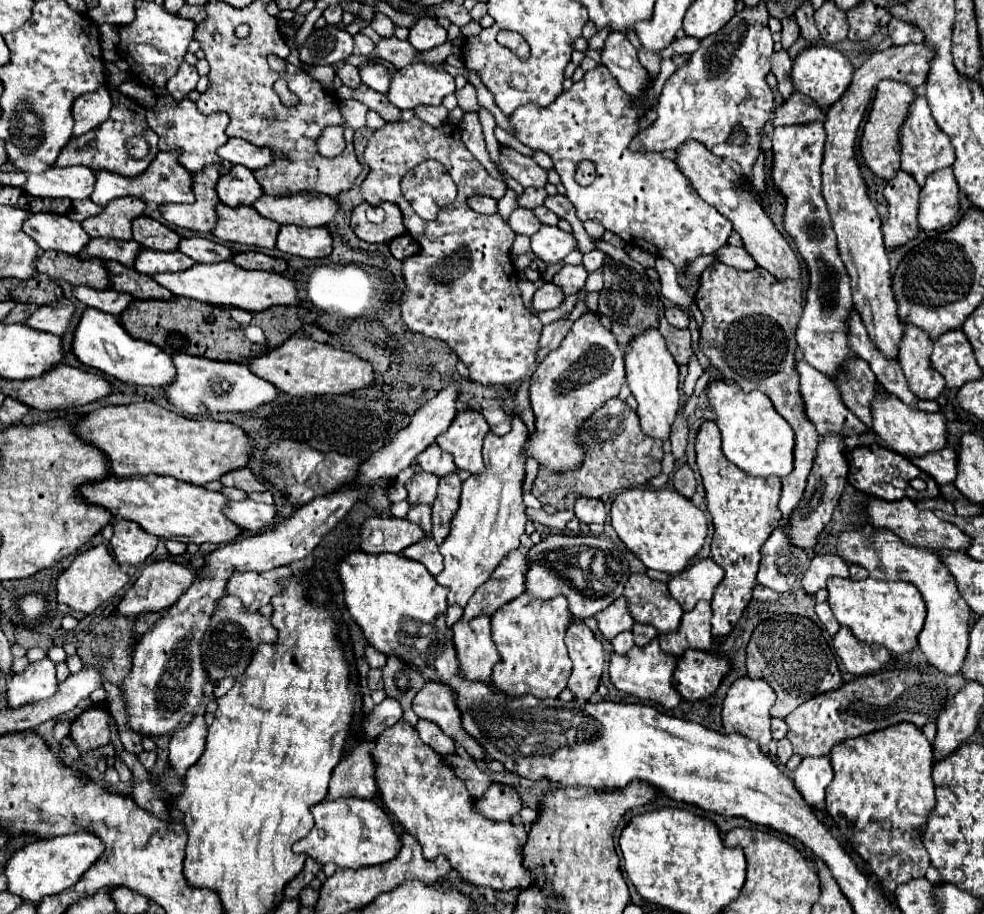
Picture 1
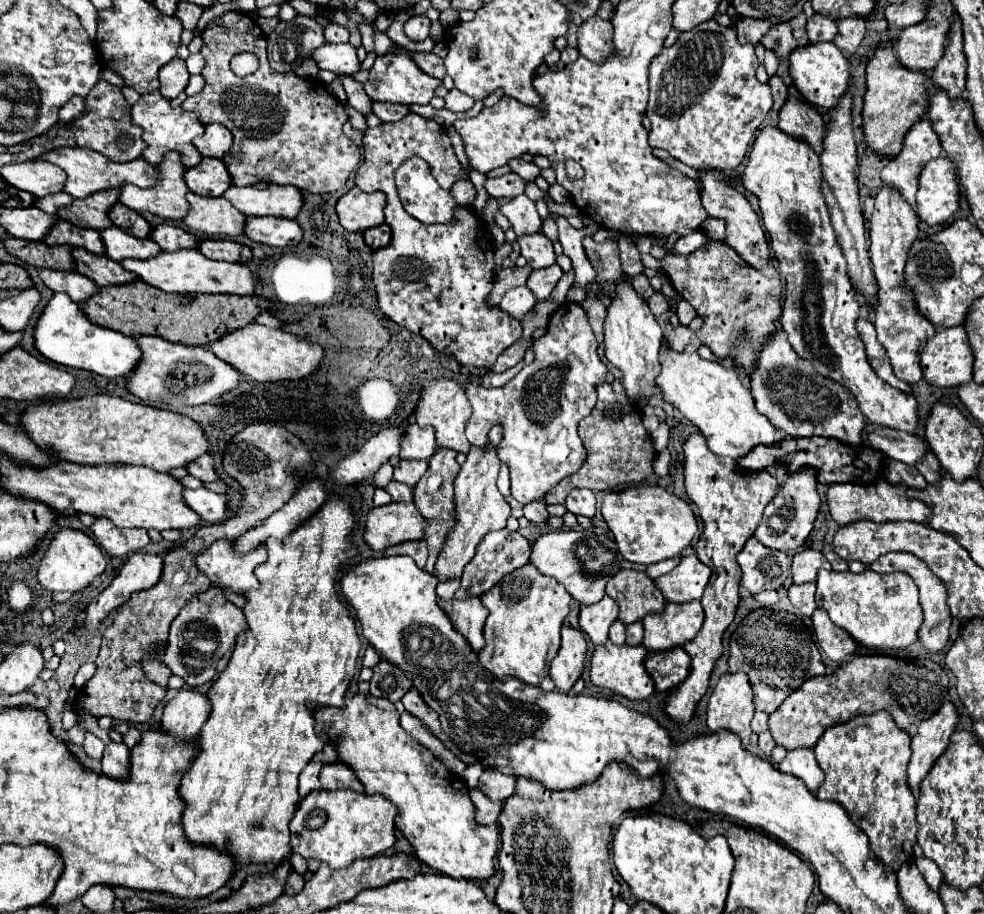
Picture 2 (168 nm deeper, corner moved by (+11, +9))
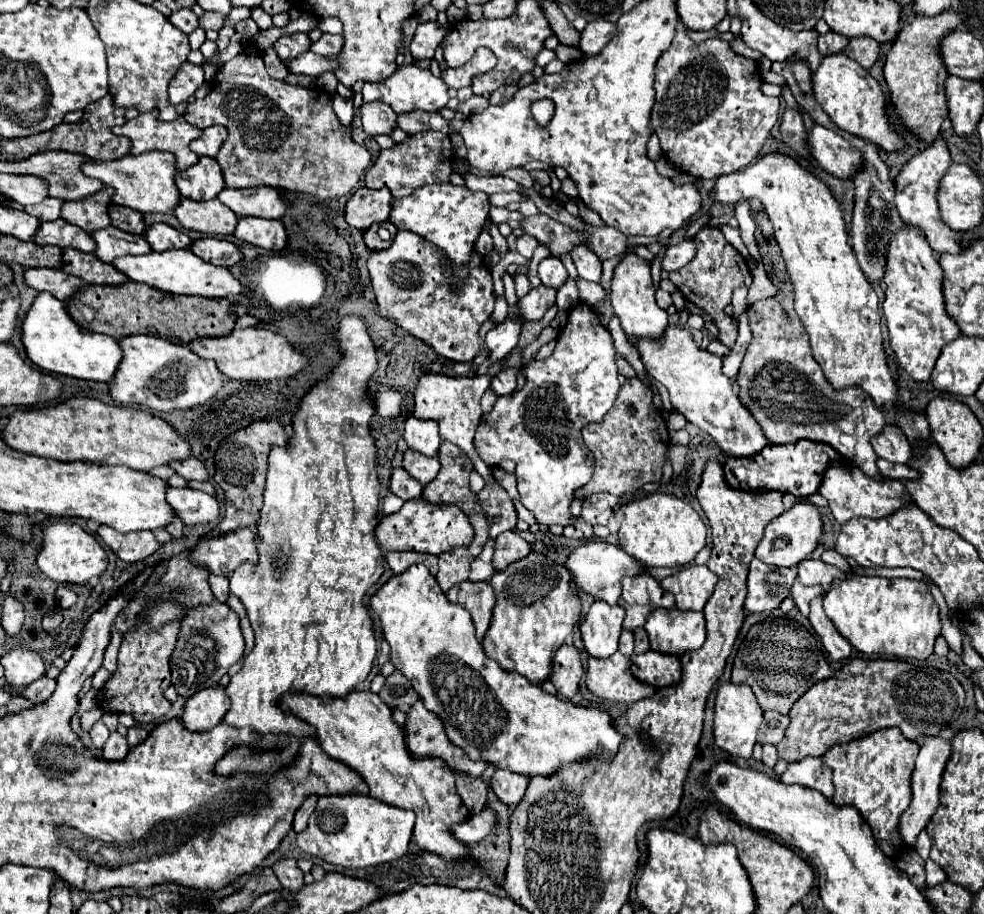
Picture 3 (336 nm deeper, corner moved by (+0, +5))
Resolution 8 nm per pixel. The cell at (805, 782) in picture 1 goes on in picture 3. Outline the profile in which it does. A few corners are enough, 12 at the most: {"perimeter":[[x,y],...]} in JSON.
{"perimeter":[[819,757],[789,763],[785,783],[833,797],[831,767]]}

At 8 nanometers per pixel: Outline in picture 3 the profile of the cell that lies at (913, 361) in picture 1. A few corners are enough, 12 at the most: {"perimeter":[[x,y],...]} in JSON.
{"perimeter":[[915,225],[887,245],[883,315],[897,363],[929,381],[959,337],[939,257]]}

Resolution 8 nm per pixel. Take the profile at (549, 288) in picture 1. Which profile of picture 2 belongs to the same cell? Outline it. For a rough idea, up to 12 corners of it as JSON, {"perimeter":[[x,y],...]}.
{"perimeter":[[522,285],[506,291],[498,309],[520,321],[534,309],[532,291]]}

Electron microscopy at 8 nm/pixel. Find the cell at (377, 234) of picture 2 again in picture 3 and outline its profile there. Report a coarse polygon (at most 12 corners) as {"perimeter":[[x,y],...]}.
{"perimeter":[[379,225],[365,231],[365,245],[371,251],[389,249],[391,241],[377,235]]}

